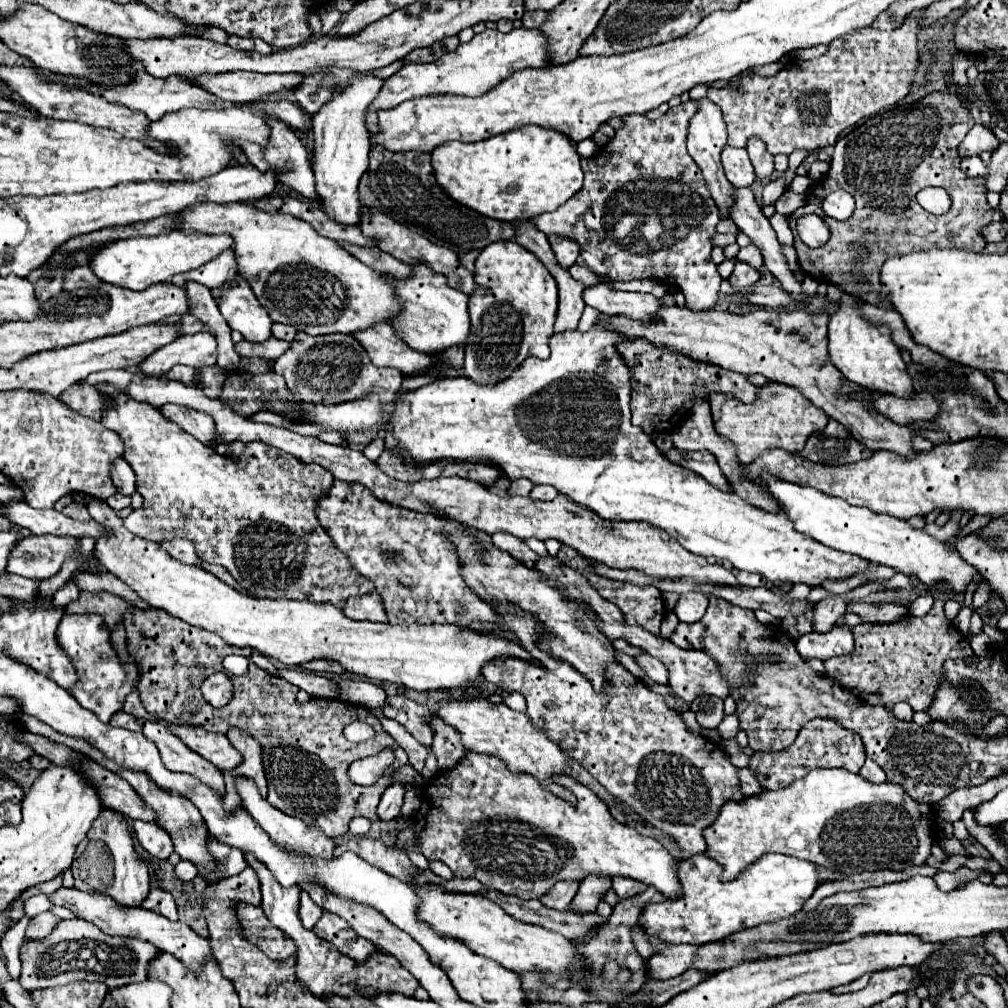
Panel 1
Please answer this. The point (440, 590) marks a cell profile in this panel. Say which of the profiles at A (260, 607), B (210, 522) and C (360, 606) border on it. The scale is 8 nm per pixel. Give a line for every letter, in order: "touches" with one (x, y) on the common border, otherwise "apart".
A: touches (424, 624)
B: touches (333, 541)
C: touches (382, 604)

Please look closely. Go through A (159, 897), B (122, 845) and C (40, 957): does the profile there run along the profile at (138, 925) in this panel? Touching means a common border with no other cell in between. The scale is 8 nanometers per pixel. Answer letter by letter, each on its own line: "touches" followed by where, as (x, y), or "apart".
A: touches (158, 913)
B: touches (106, 895)
C: touches (117, 935)

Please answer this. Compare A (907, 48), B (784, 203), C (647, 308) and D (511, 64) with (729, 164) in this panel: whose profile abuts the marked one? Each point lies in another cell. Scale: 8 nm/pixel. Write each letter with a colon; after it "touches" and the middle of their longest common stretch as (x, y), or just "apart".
A: touches (735, 147)
B: apart
C: apart
D: apart

